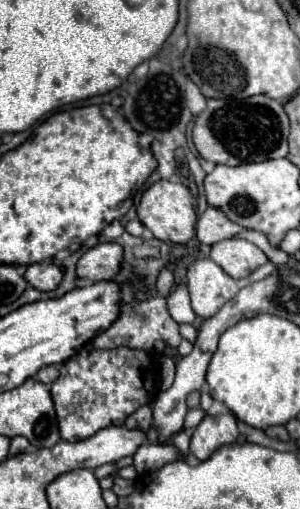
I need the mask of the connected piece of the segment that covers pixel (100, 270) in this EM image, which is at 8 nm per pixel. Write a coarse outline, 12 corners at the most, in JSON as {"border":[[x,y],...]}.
{"border":[[115,242],[87,250],[77,262],[79,280],[113,280],[123,250]]}

